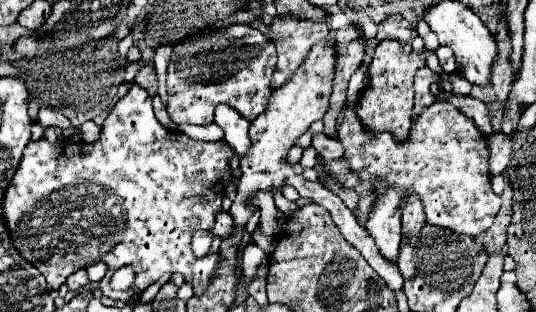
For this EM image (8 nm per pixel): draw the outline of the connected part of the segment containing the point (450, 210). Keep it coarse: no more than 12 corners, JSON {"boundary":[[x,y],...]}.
{"boundary":[[448,101],[402,145],[344,117],[338,141],[378,189],[366,229],[400,253],[408,191],[428,223],[472,237],[502,199],[488,141]]}

